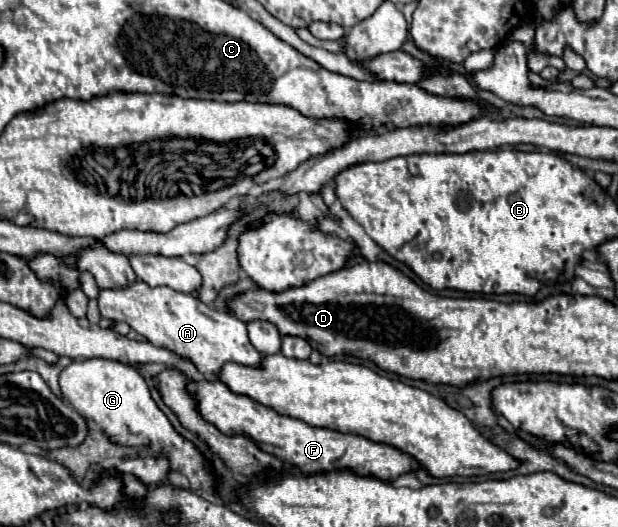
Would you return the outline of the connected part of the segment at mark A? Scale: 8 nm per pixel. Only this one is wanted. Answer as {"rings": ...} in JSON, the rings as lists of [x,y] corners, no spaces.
{"rings":[[[138,280],[122,290],[102,290],[98,308],[102,318],[126,322],[154,346],[190,360],[200,374],[218,376],[226,362],[254,368],[262,366],[262,354],[252,346],[246,324],[228,312],[210,310],[192,294],[176,292],[168,286],[150,288],[146,282]]]}

